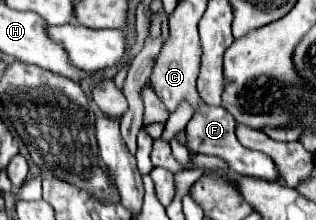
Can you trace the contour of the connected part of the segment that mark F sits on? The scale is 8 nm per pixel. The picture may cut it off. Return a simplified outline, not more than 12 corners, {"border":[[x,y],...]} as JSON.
{"border":[[203,105],[185,127],[195,155],[223,159],[239,175],[277,179],[275,163],[245,149],[235,119]]}

